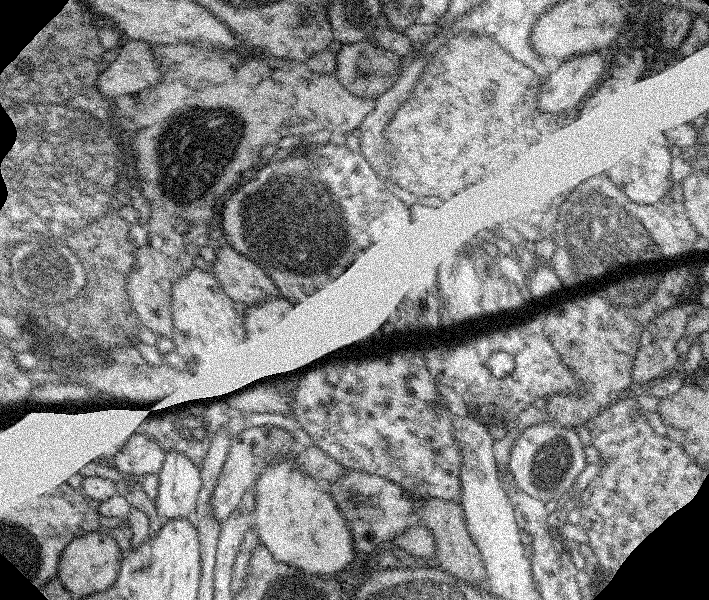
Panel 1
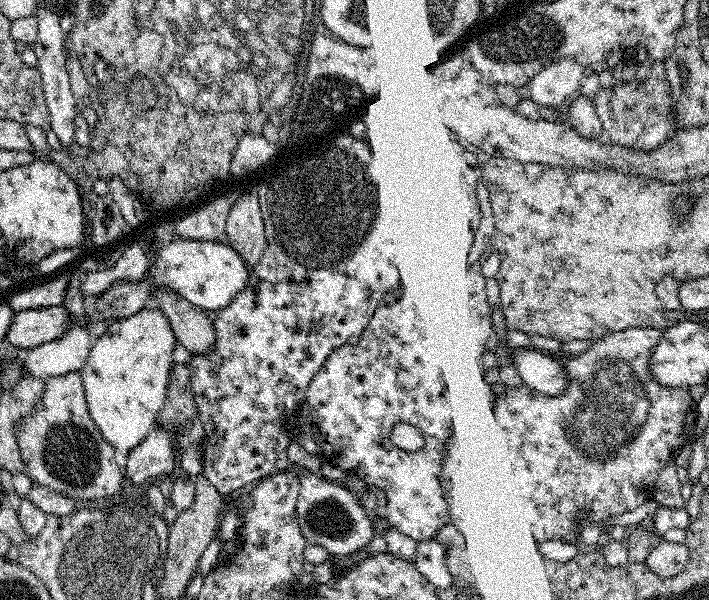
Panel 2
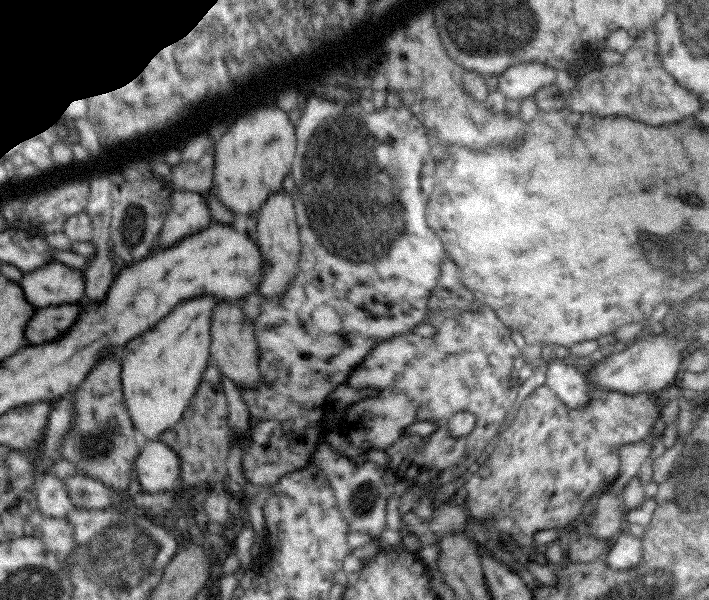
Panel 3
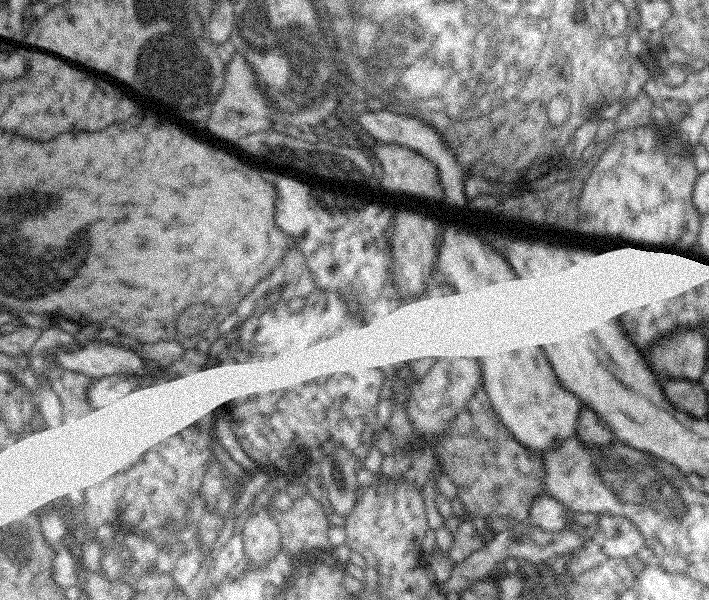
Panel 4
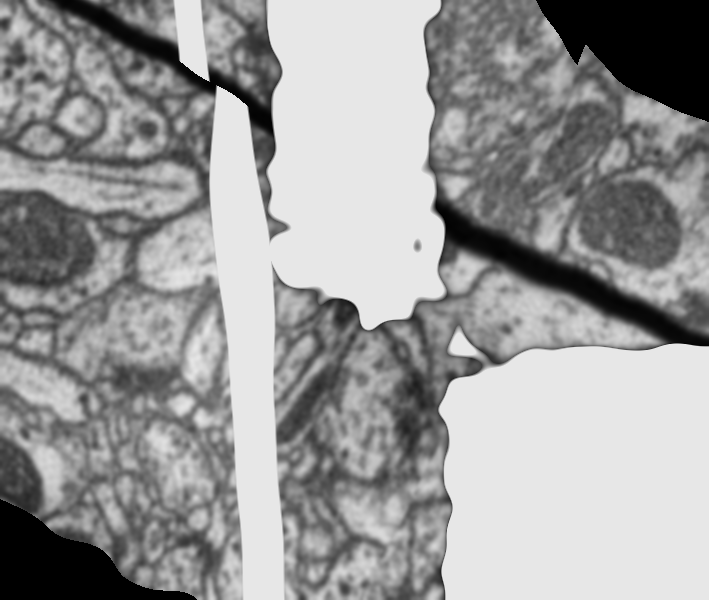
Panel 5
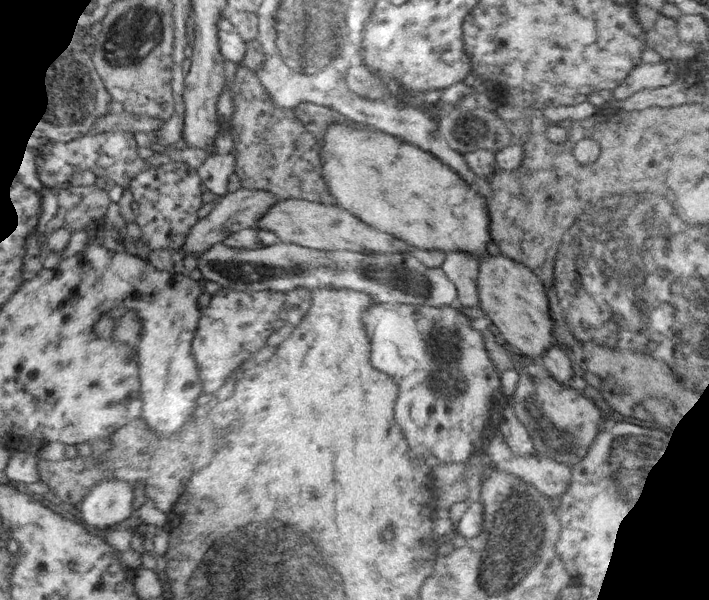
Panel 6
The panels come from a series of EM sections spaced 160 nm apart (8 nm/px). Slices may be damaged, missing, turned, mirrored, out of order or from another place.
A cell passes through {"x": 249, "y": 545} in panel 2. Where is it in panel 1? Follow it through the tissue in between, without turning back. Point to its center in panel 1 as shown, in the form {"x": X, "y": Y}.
{"x": 553, "y": 569}

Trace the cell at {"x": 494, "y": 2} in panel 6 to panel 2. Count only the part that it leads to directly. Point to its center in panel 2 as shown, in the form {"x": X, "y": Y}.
{"x": 37, "y": 207}

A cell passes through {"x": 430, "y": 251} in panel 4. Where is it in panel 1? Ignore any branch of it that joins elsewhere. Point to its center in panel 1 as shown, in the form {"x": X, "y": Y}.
{"x": 241, "y": 276}

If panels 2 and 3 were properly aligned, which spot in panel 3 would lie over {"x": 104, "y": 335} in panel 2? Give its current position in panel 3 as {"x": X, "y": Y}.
{"x": 135, "y": 335}

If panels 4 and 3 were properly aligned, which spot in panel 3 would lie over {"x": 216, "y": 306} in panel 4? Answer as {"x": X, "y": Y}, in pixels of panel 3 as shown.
{"x": 512, "y": 322}

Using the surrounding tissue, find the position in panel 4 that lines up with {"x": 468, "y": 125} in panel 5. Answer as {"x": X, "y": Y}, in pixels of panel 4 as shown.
{"x": 413, "y": 65}

